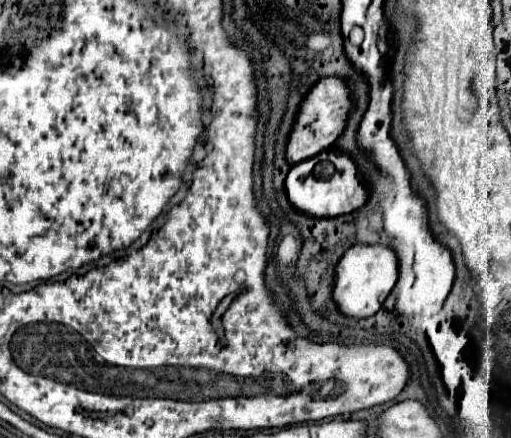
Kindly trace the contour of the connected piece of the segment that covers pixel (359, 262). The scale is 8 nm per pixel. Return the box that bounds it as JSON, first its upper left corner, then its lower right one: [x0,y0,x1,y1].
[332,244,398,320]

